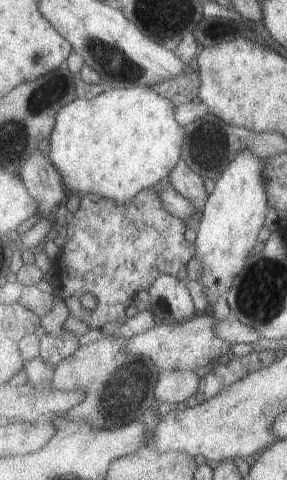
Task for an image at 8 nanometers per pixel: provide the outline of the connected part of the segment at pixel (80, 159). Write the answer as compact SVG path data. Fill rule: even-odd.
M153 87L109 89L92 99L79 99L63 108L57 130L52 134L50 157L63 172L66 186L72 192L94 193L121 204L131 204L143 190L159 187L162 180L171 180L185 154L188 127L177 118L178 106Z

